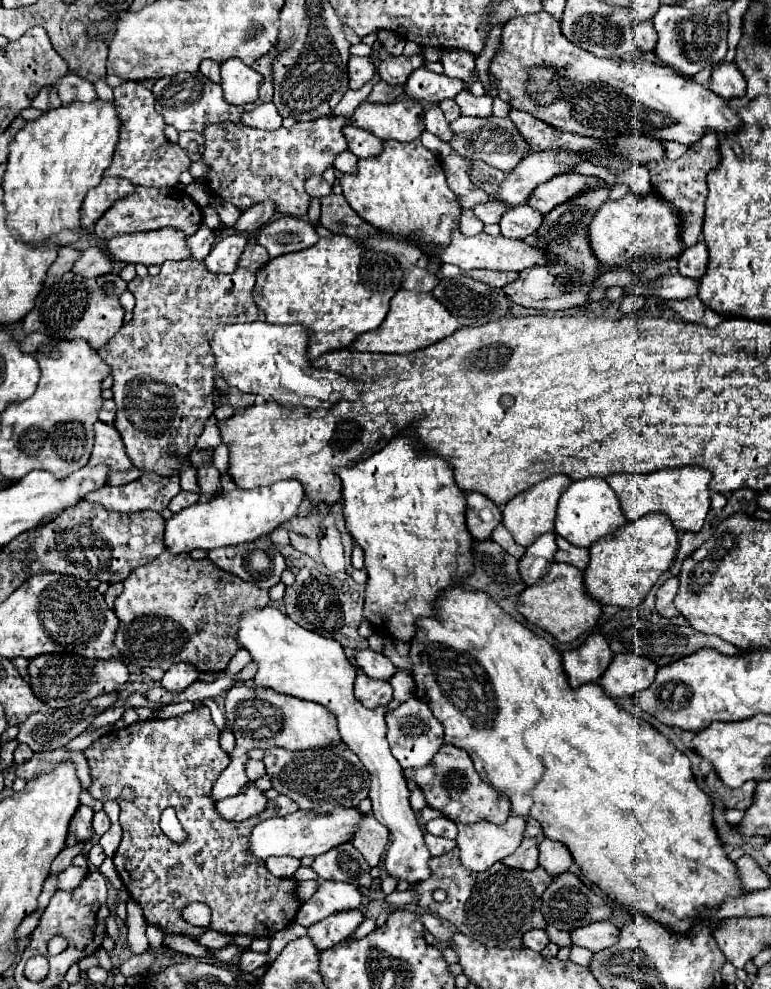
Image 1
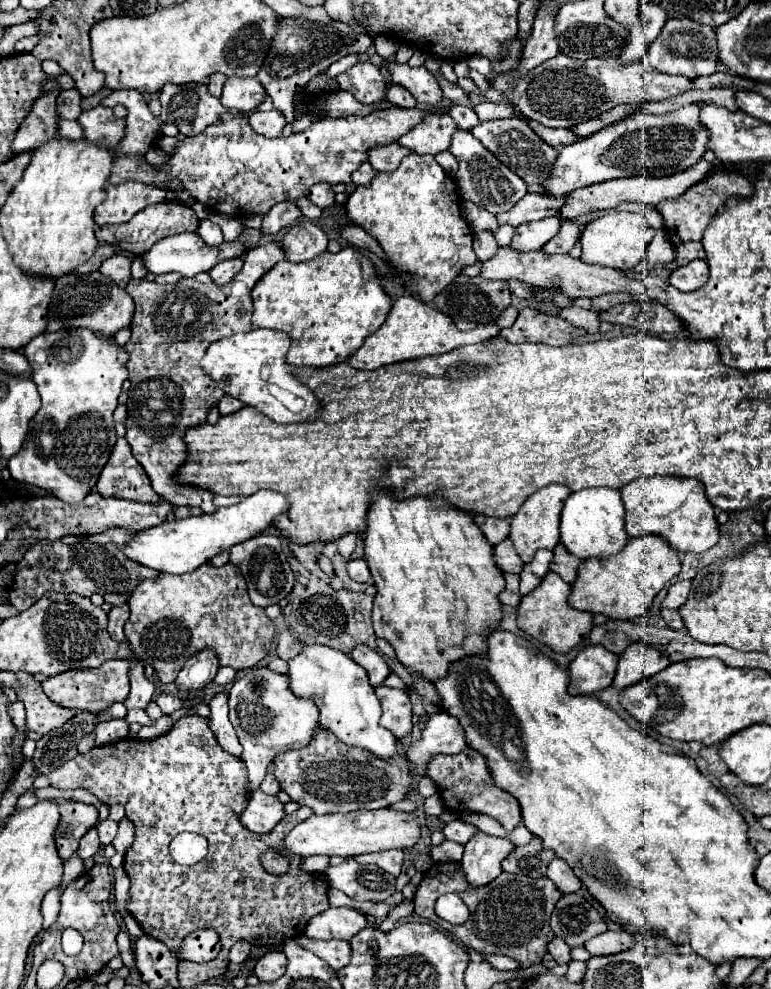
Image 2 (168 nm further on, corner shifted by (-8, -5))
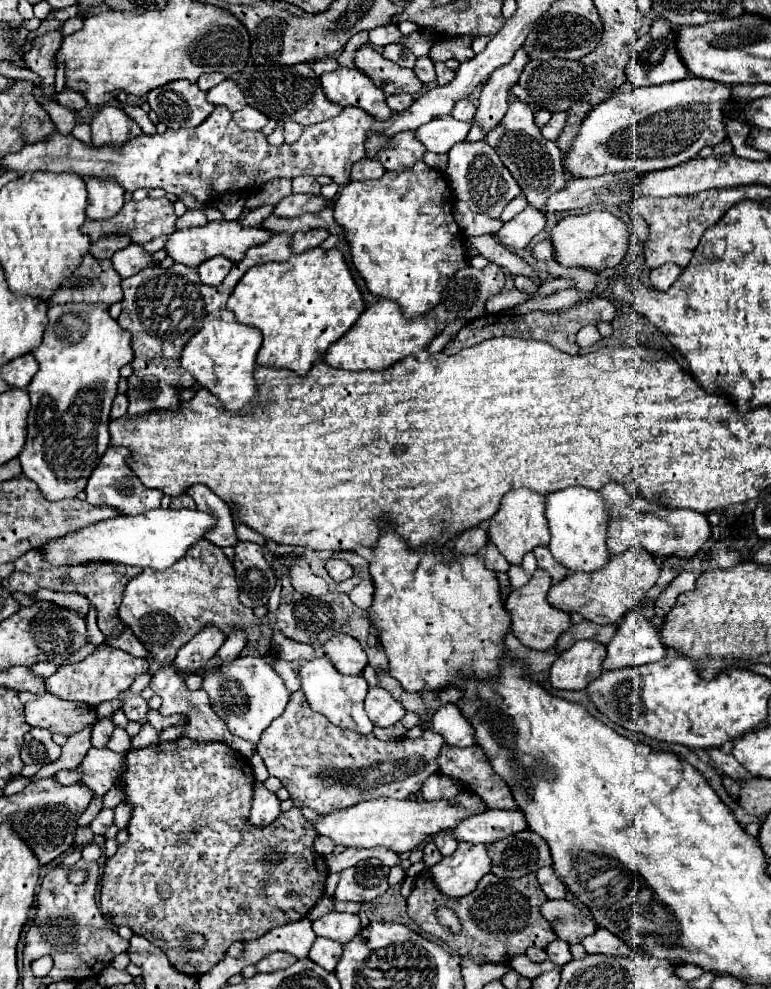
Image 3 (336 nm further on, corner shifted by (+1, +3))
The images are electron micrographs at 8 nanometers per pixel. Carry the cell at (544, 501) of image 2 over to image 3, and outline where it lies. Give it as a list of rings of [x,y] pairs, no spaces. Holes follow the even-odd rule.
[[[526,488],[520,490],[510,490],[502,498],[500,510],[492,516],[488,522],[488,540],[496,544],[500,554],[510,562],[510,564],[520,564],[526,552],[532,552],[536,546],[548,546],[550,542],[550,530],[544,518],[544,494],[530,492]]]

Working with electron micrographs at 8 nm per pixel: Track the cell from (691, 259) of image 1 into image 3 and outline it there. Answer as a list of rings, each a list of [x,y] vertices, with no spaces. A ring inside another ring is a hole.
[[[664,264],[660,268],[650,270],[650,282],[656,290],[668,290],[682,270],[676,264]]]

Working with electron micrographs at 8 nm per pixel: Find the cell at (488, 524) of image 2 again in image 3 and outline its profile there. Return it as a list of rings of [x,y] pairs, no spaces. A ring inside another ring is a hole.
[[[476,526],[476,528],[472,528],[472,530],[462,532],[462,534],[454,540],[452,550],[454,550],[456,554],[476,554],[486,542],[488,542],[486,530],[482,530],[482,528]]]

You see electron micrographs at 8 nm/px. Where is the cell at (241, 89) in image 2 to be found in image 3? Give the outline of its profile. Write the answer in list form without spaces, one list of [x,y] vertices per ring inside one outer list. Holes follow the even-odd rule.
[[[224,80],[218,86],[214,86],[212,90],[208,90],[208,102],[214,106],[226,106],[232,112],[246,106],[244,94],[240,92],[240,88],[236,86],[234,80]]]

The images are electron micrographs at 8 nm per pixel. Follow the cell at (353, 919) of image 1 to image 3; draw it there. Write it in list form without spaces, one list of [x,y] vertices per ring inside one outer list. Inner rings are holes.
[[[316,938],[314,946],[310,948],[310,954],[308,954],[308,958],[312,962],[316,962],[318,966],[322,966],[328,972],[334,972],[336,964],[340,962],[340,956],[342,956],[342,944],[328,940],[328,938]]]

